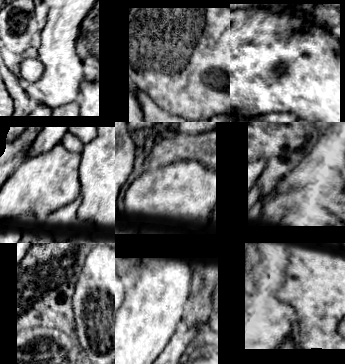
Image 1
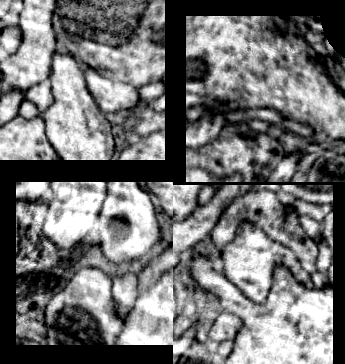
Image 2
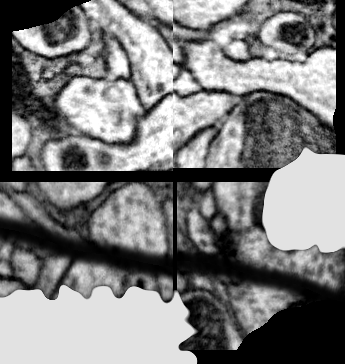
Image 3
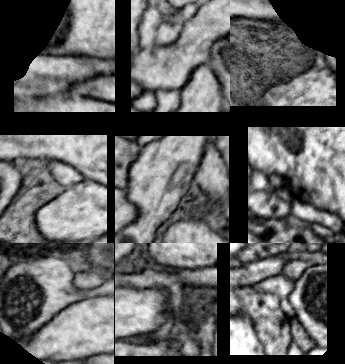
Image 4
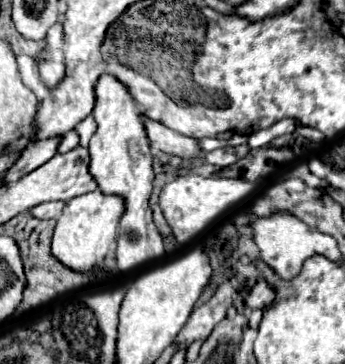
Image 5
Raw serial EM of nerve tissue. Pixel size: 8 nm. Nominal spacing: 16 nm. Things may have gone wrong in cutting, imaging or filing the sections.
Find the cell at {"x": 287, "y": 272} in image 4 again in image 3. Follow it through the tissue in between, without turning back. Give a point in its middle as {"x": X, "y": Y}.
{"x": 198, "y": 281}

